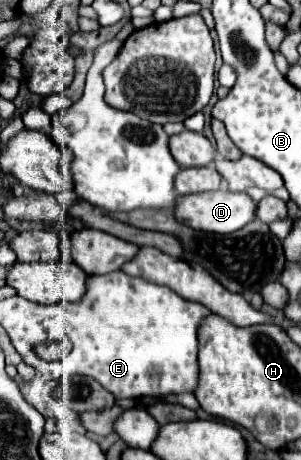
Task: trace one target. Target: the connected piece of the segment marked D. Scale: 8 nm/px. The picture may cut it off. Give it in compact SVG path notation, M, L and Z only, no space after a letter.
M210 191L210 193L194 193L194 195L184 195L178 197L178 205L176 205L176 217L180 223L186 223L194 229L200 231L210 231L210 233L234 233L242 227L246 227L248 223L252 223L256 219L256 207L258 203L246 195L246 193L232 193L232 191Z

